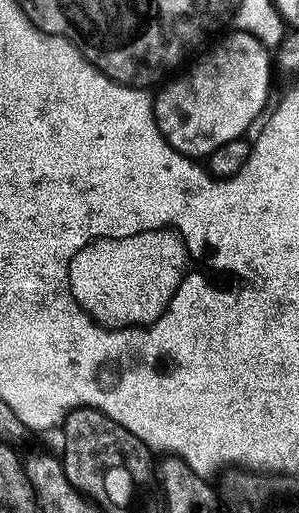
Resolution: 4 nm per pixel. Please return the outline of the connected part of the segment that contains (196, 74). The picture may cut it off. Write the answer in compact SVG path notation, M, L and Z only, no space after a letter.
M237 30L231 31L231 33L228 36L223 35L216 48L211 47L209 51L203 53L194 62L196 64L188 76L179 75L175 77L176 80L174 82L169 81L160 90L163 91L158 96L156 94L153 99L154 117L157 120L157 125L160 126L161 133L164 134L165 140L177 152L191 158L209 157L224 142L237 139L239 134L246 133L244 131L249 128L254 120L254 84L258 84L262 80L264 49L260 40L254 38L252 34Z

